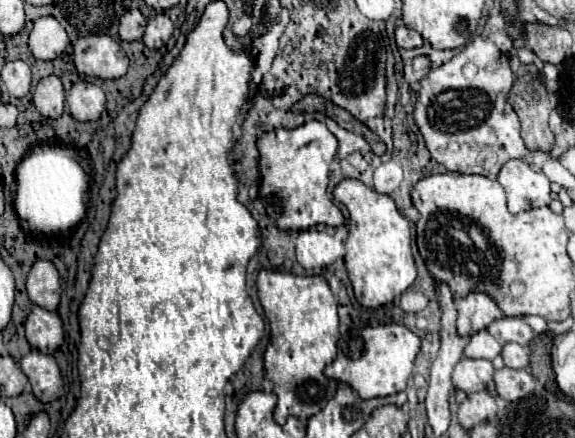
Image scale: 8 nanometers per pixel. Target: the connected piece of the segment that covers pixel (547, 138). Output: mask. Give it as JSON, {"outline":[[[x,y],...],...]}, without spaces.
{"outline":[[[531,75],[517,77],[509,91],[509,103],[521,119],[521,137],[525,145],[533,151],[549,153],[555,145],[555,135],[547,125],[551,97],[547,95],[547,89],[541,79]]]}

